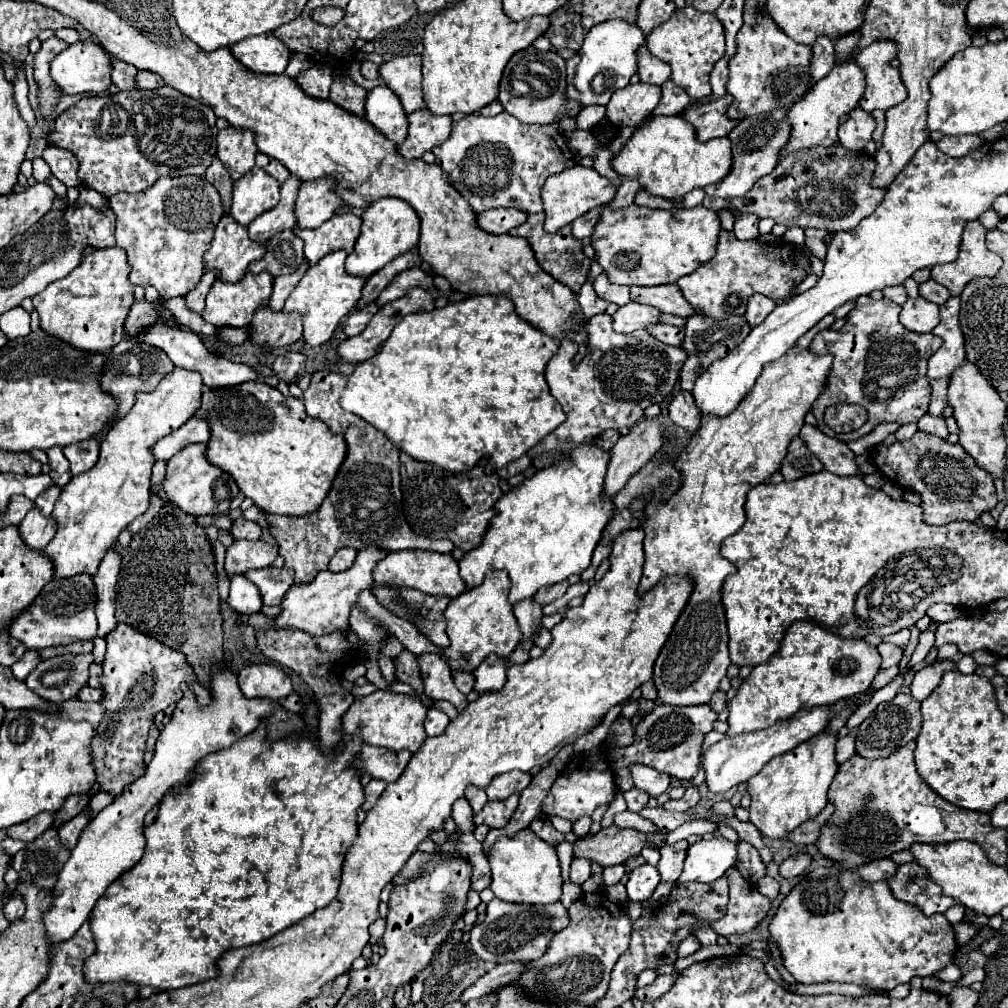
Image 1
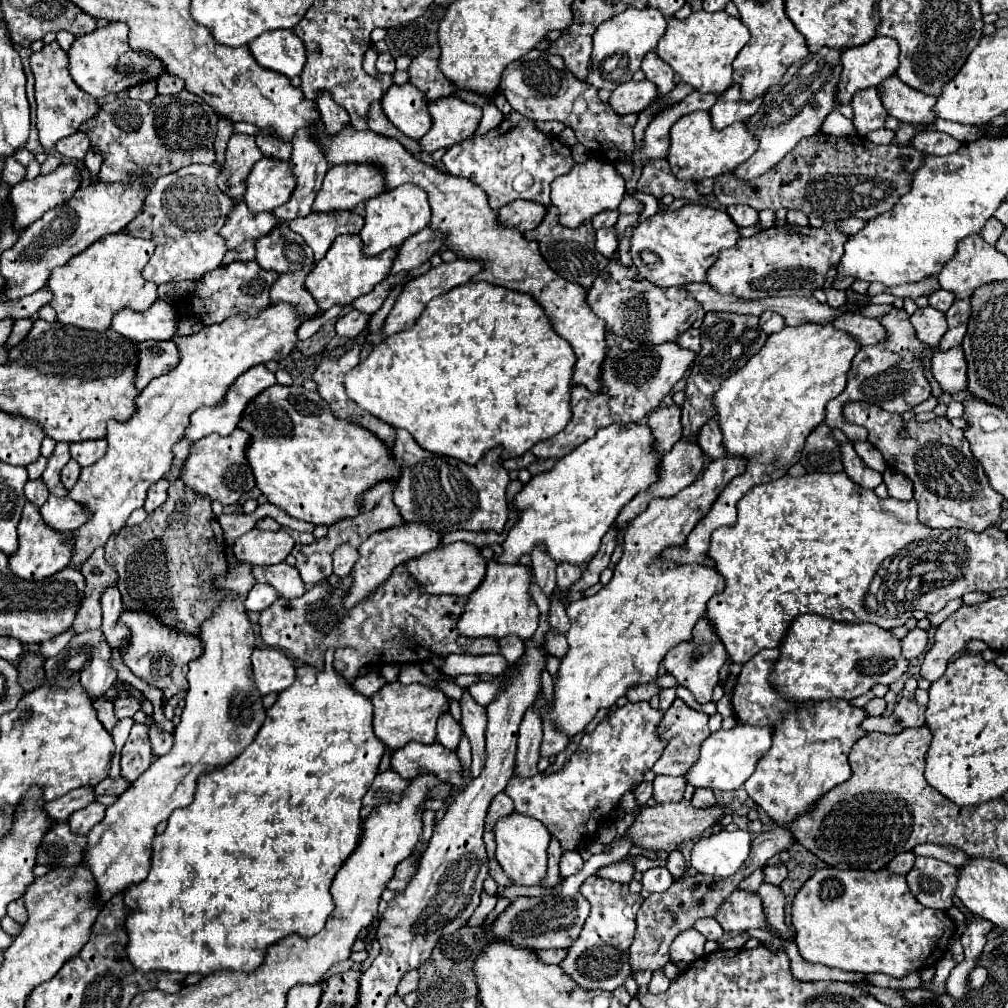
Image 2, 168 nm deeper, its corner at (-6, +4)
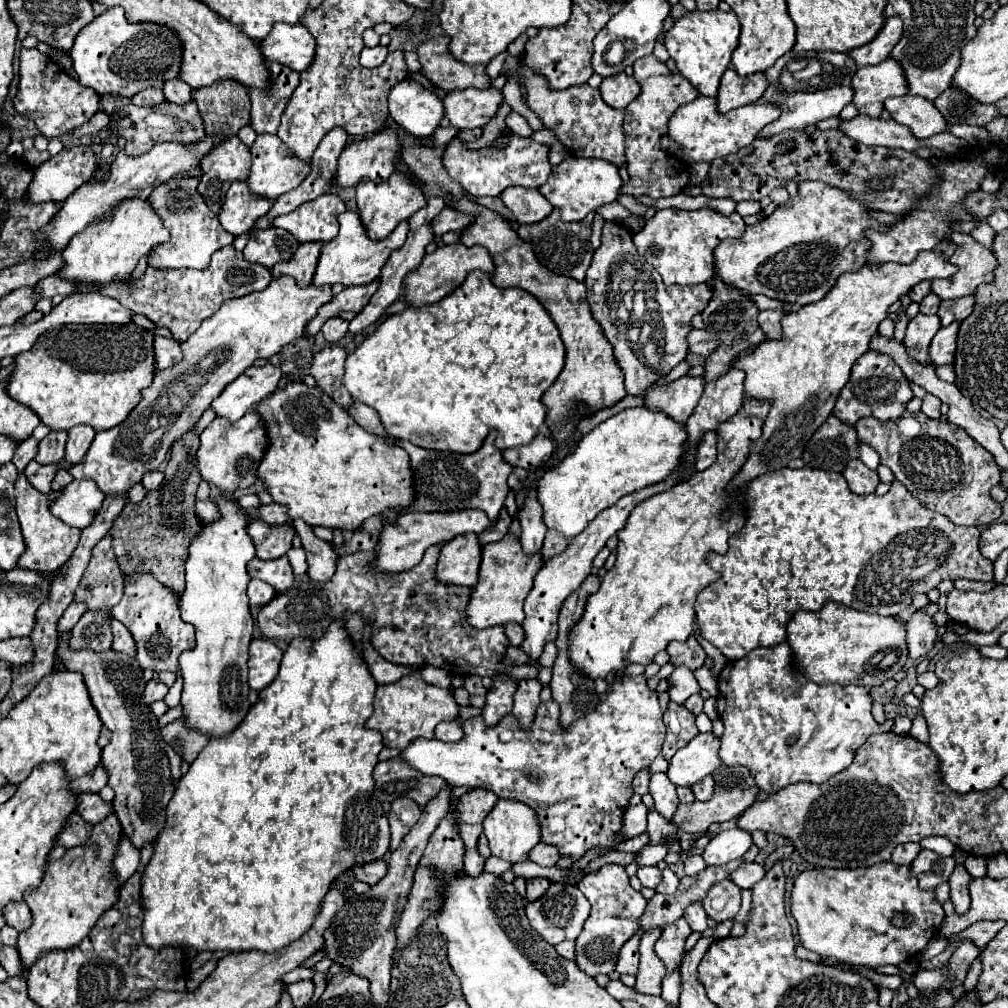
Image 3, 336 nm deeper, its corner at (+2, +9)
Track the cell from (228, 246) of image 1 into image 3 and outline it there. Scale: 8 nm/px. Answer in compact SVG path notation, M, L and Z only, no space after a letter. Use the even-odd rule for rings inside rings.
M236 180L228 188L226 202L222 206L222 212L218 214L218 220L232 236L240 236L248 232L260 216L266 216L272 204L274 200L254 196L246 182Z

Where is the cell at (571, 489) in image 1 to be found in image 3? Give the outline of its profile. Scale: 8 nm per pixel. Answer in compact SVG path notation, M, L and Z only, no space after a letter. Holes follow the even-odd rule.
M646 404L624 408L580 438L578 446L560 464L538 480L538 500L544 508L544 524L566 538L578 536L602 510L622 496L666 480L680 464L688 440L686 424L674 422Z

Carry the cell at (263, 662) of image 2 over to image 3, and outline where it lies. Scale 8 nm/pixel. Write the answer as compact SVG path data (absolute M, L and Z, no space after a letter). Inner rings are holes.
M254 638L250 642L250 660L248 660L250 688L256 692L266 688L276 678L280 660L282 660L282 650L276 644L264 638Z

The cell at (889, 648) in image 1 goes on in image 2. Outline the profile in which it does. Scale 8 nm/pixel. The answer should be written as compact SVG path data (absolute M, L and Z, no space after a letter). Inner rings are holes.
M914 629L900 643L902 643L902 655L906 659L914 659L924 651L924 647L928 643L928 633L922 629Z

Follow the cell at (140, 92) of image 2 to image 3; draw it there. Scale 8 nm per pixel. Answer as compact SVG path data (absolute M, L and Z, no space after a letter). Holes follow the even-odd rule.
M146 88L146 90L142 90L138 96L134 96L132 102L134 102L136 106L150 106L150 108L154 108L154 106L166 102L166 98L164 98L164 92L162 92L162 90L158 90L158 88L150 88L150 90L148 90L148 88Z

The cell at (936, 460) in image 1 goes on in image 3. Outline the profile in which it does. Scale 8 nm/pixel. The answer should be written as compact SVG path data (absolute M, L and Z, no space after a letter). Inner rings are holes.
M904 412L894 422L862 418L856 422L856 430L858 430L858 440L874 448L880 454L880 464L888 466L894 472L896 480L900 480L910 494L914 494L918 500L924 500L926 508L948 516L950 522L960 526L988 526L1000 518L1002 506L998 506L998 502L990 498L990 488L1000 482L1000 468L990 452L978 446L978 442L974 442L970 436L966 436L966 432L962 432L954 424L930 420L922 412L918 414Z

